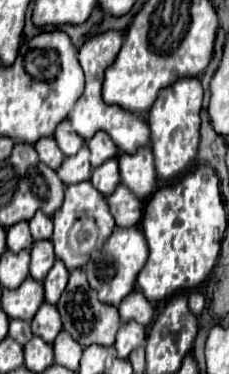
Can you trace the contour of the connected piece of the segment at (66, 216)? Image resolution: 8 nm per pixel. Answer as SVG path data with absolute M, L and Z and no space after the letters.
M89 180L67 186L65 202L53 216L55 232L53 232L51 240L55 244L57 258L61 258L67 264L67 230L83 214L89 214L97 222L101 222L101 234L103 234L103 240L105 240L113 230L113 226L109 226L109 220L101 220L101 216L109 216L107 210L109 208L107 208L105 196L99 190L95 190Z

